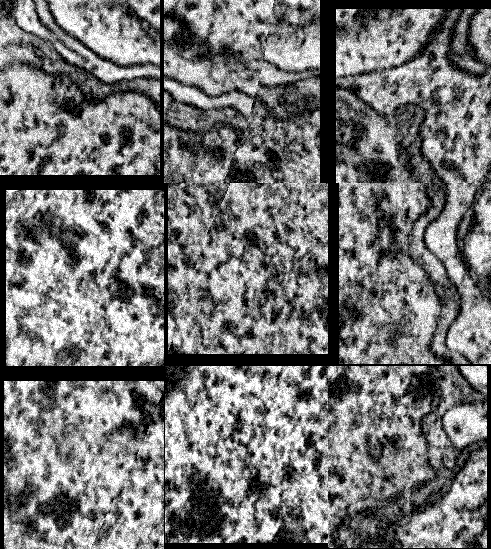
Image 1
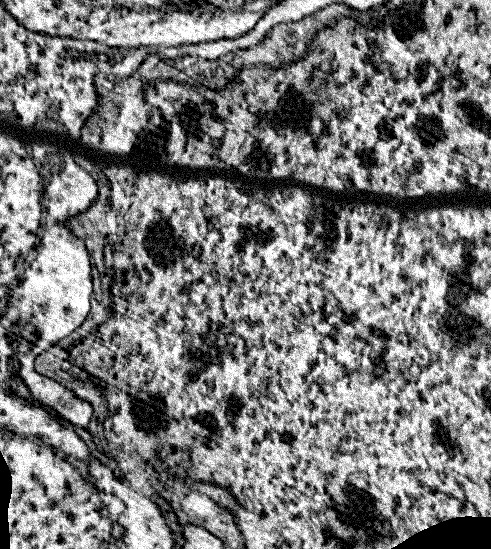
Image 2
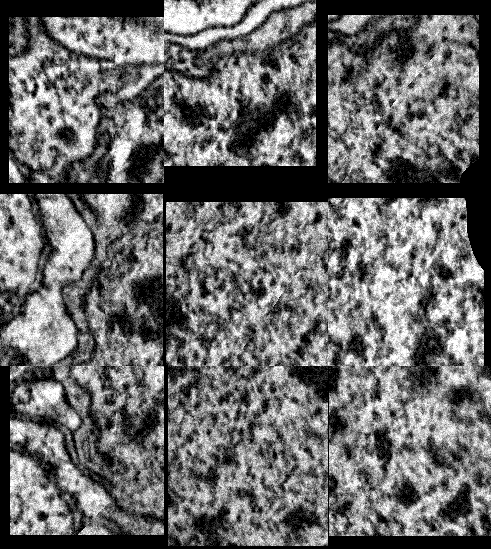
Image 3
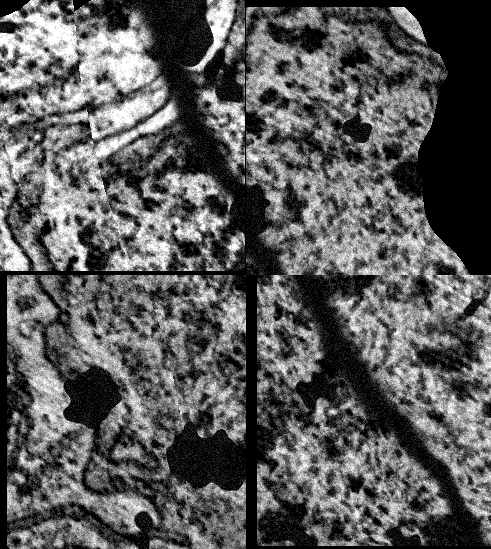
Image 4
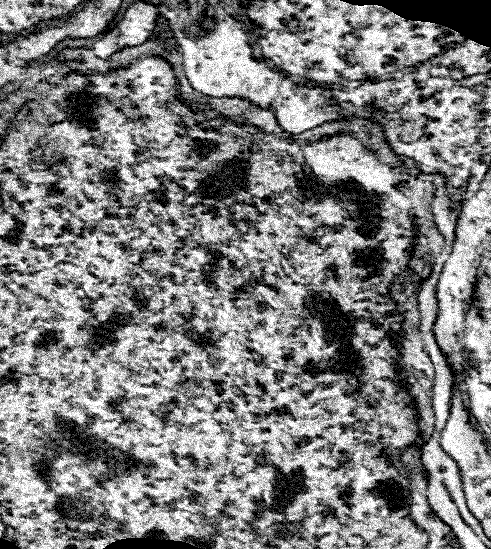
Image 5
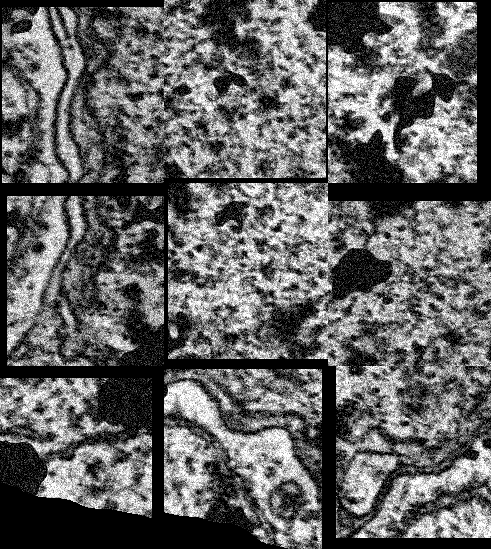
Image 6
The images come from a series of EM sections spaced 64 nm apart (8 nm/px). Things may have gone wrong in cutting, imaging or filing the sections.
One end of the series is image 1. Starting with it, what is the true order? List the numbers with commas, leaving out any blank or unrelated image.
1, 6, 3, 5, 2, 4

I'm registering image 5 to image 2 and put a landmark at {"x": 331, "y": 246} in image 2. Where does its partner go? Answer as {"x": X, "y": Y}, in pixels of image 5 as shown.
{"x": 176, "y": 337}

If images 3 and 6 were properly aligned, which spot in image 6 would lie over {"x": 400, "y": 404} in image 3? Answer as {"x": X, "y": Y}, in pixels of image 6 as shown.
{"x": 442, "y": 118}

